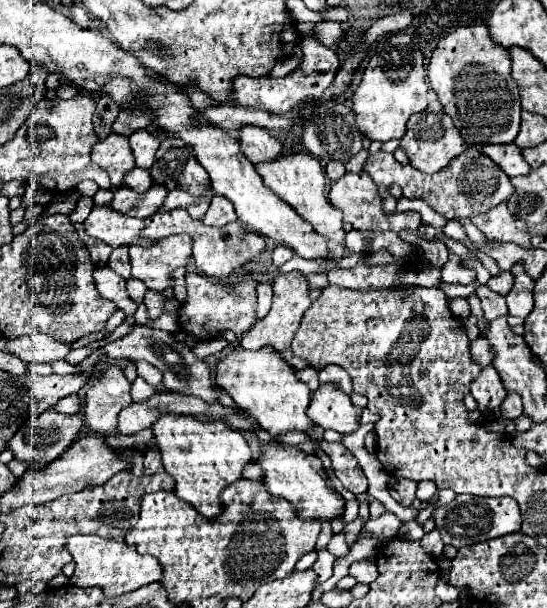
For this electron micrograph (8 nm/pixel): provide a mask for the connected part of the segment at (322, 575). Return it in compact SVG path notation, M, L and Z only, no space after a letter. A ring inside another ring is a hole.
M327 549L316 551L317 561L311 567L317 573L317 583L323 583L333 575L335 557Z

